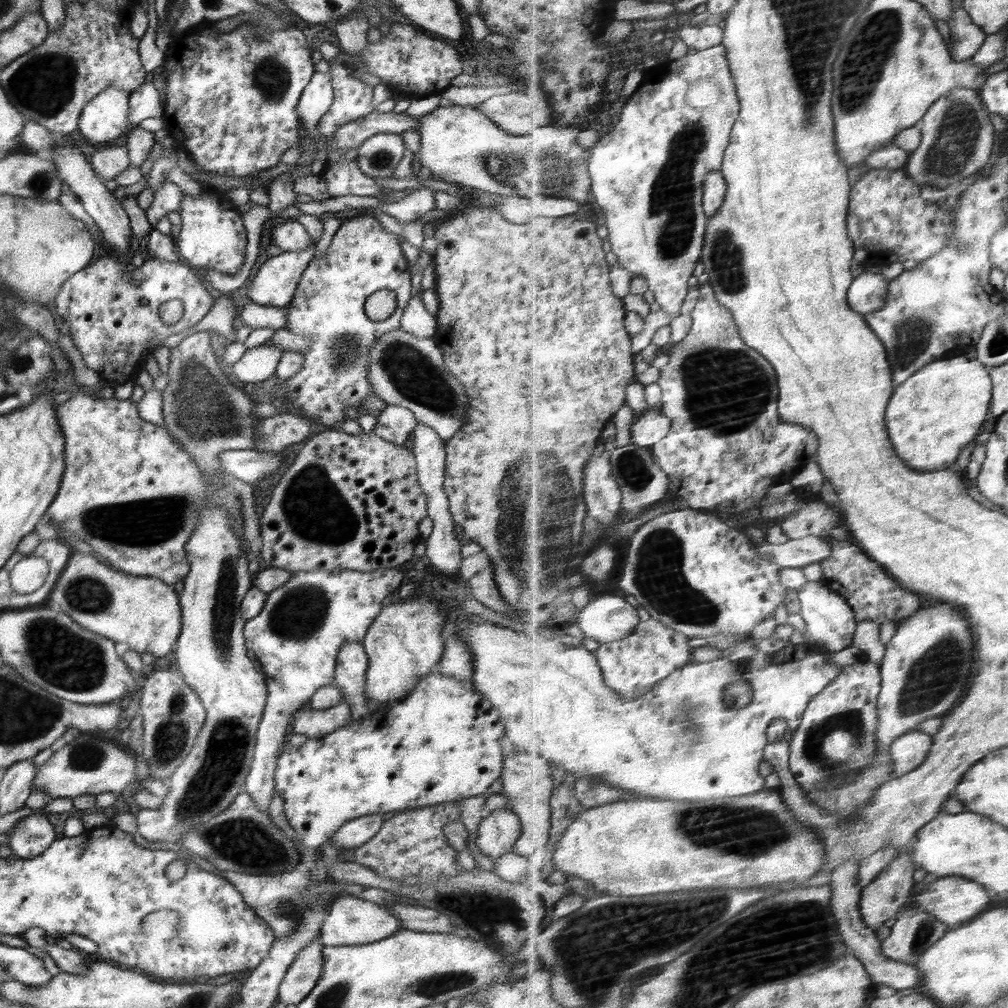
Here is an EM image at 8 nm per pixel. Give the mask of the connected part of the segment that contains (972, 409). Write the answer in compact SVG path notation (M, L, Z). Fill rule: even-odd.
M957 356L952 360L940 359L911 376L897 387L888 407L889 432L898 454L919 471L950 468L962 450L978 438L992 408L994 384L989 366L979 359Z

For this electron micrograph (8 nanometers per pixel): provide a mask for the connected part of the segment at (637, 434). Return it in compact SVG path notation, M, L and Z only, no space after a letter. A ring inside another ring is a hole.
M661 409L648 410L634 421L632 442L642 448L653 447L664 440L673 429L673 421Z

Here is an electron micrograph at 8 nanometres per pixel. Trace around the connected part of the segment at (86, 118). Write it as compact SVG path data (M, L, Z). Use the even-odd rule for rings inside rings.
M108 87L92 98L80 111L78 132L93 145L110 142L128 132L130 93Z

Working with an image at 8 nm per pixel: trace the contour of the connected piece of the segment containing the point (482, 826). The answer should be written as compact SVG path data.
M509 810L490 812L478 823L476 846L486 856L496 861L512 851L520 837L521 827L518 815Z

